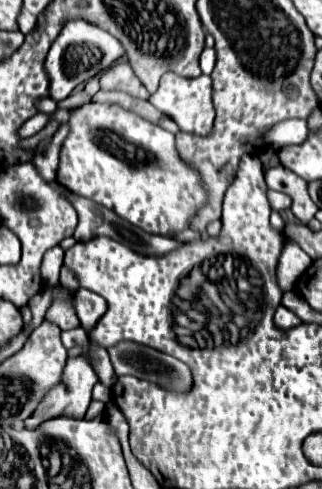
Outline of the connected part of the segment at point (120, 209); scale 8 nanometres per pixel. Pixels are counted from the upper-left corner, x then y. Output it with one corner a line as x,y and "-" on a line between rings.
84,104
74,110
70,118
70,134
60,152
58,184
66,186
72,194
94,200
96,204
116,212
130,224
150,232
172,238
174,234
188,230
194,214
206,204
206,188
202,176
194,166
182,160
176,148
176,138
172,132
138,118
134,112
122,110
120,106

